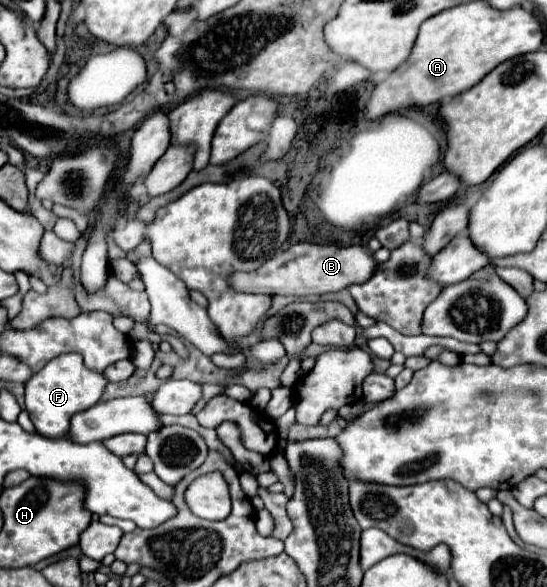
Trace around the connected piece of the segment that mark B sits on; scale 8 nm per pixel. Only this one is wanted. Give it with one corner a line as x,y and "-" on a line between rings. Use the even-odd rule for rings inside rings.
300,242
300,244
290,246
286,252
274,254
256,272
234,274
230,278
230,284
240,292
252,292
252,294
268,294
268,296
282,294
282,296
294,297
316,294
320,296
328,292
340,292
352,284
366,282
374,274
376,268
378,268
378,262
362,246
344,248
344,246
334,246
334,244

